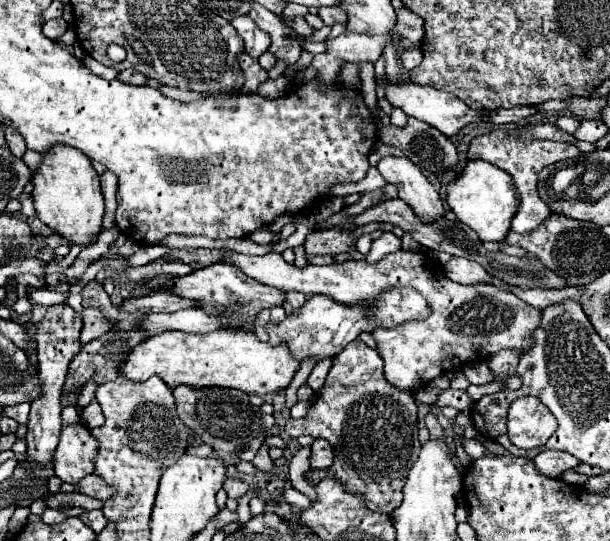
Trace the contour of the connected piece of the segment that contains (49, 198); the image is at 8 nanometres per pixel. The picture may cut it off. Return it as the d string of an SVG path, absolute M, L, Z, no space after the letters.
M56 144L42 154L36 174L32 174L32 198L38 218L66 236L74 244L90 244L102 230L104 198L100 192L100 178L90 164L90 158L78 148Z

